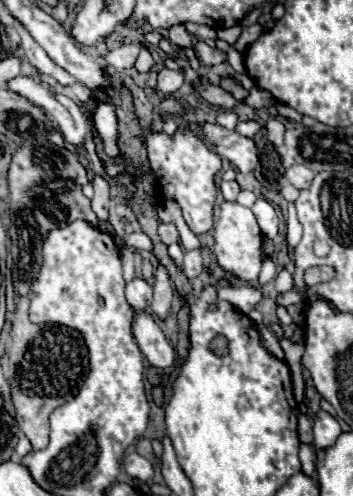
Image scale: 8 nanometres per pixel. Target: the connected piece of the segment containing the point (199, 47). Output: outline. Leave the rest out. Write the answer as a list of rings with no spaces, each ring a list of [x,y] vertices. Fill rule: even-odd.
[[[198,42],[198,44],[194,46],[194,50],[198,52],[198,58],[202,60],[202,64],[204,64],[206,68],[212,68],[212,66],[222,64],[222,62],[226,60],[226,56],[224,56],[220,50],[208,46],[206,42]]]

